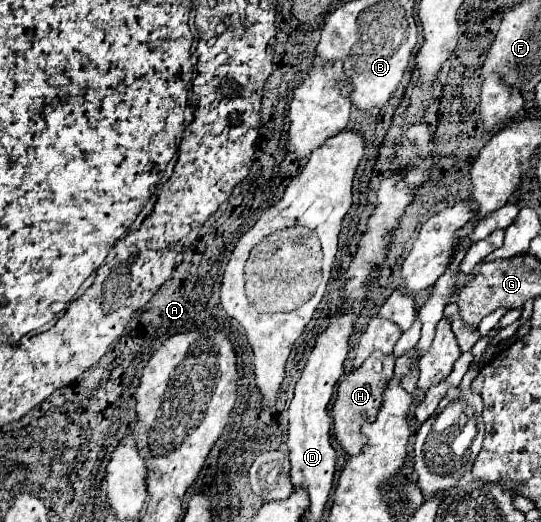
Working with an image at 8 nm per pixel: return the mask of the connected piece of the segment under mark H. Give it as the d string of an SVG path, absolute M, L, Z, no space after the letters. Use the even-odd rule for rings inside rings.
M374 351L362 367L354 369L340 385L338 385L338 397L332 407L334 415L334 427L336 427L336 437L342 449L348 455L358 455L366 443L366 437L360 433L360 427L364 423L374 423L376 415L382 407L382 393L388 385L388 381L394 375L394 355L380 355L380 351Z

